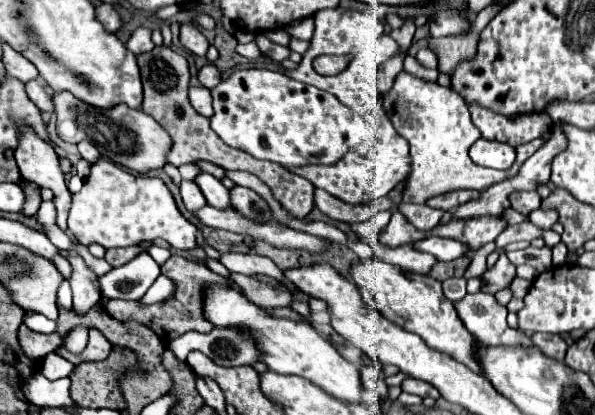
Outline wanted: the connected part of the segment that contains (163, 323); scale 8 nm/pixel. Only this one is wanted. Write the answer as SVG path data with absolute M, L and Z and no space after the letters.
M172 256L162 264L162 274L168 276L174 286L176 292L172 298L168 298L166 302L156 302L152 306L142 306L142 324L152 328L164 342L172 340L176 336L182 336L188 330L196 330L196 332L210 332L214 326L208 324L208 320L202 314L202 290L206 282L220 282L220 284L228 284L222 276L214 274L210 268L200 266L196 262L190 262L182 256Z

